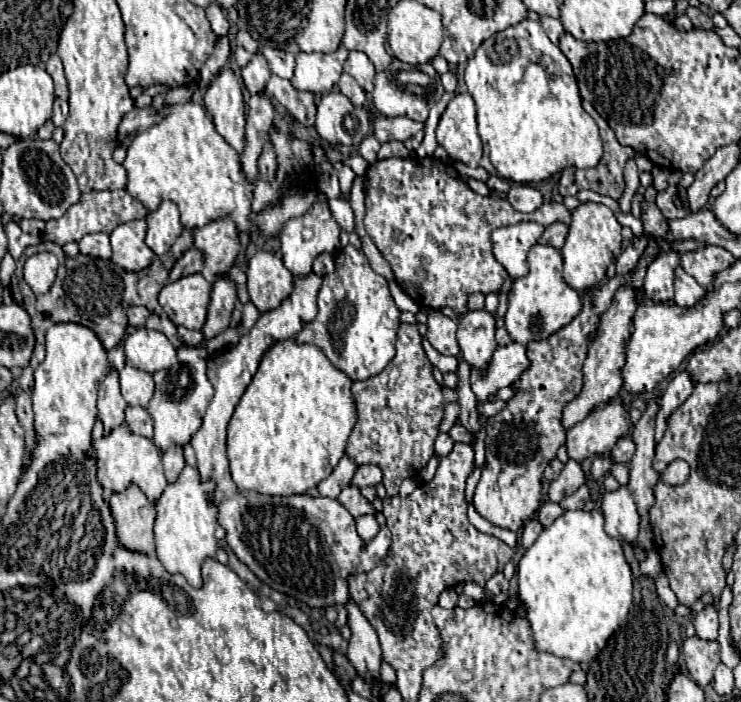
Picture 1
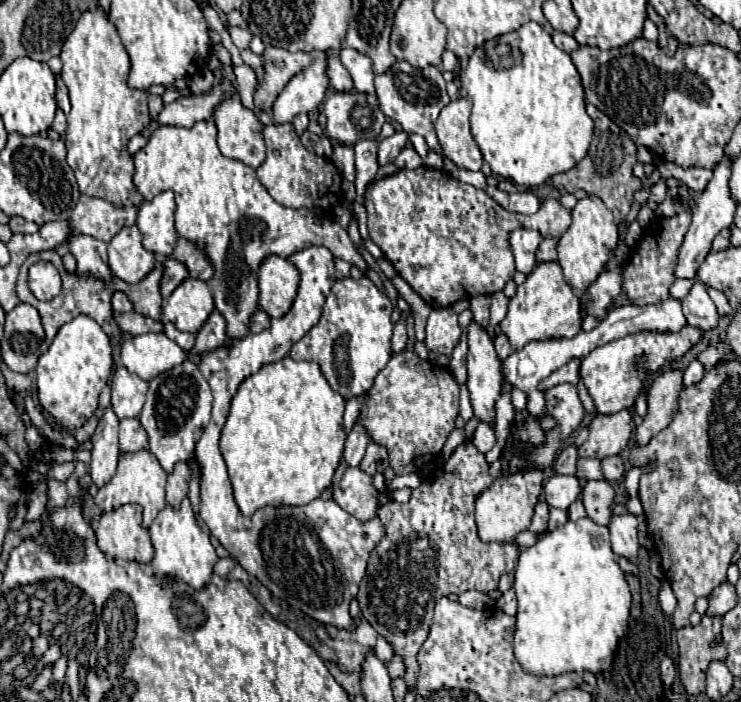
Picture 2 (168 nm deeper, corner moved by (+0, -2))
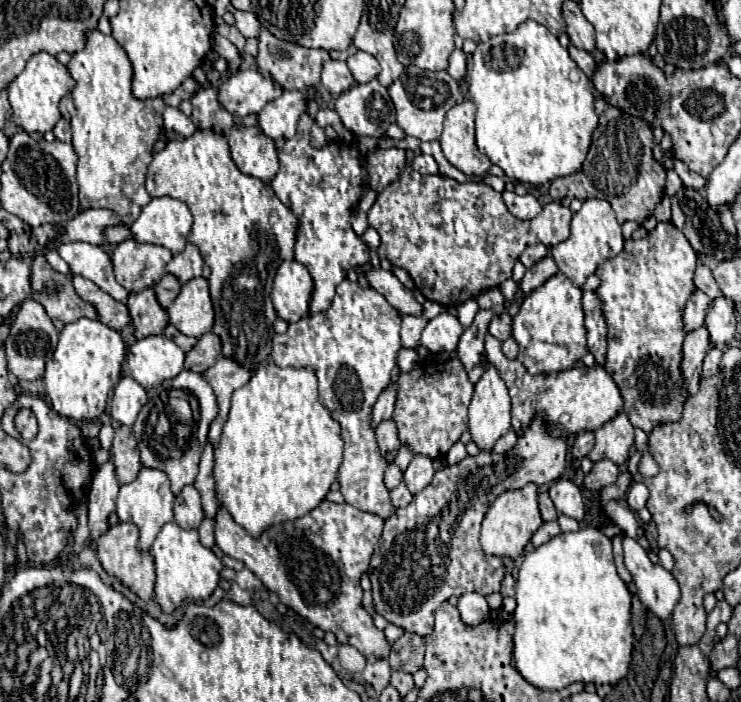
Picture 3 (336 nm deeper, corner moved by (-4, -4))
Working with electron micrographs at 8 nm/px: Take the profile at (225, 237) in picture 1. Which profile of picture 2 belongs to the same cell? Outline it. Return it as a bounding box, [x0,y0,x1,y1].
[172,236,214,280]

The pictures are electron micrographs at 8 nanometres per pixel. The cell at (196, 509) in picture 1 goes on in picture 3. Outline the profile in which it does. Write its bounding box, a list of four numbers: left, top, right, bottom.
[150,522,222,612]

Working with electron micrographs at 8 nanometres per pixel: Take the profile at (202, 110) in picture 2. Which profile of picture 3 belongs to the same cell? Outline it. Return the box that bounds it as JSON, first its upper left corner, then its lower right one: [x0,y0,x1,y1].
[220,70,282,116]

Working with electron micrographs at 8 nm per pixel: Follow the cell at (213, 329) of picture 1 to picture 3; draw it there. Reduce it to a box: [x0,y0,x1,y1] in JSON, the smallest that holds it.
[186,332,220,374]

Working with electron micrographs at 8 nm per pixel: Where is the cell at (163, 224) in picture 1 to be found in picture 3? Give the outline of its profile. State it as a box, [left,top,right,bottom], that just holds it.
[130,196,192,254]

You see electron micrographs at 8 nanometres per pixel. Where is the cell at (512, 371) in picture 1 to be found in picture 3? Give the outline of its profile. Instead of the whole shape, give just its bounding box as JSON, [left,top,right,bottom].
[684,290,712,332]

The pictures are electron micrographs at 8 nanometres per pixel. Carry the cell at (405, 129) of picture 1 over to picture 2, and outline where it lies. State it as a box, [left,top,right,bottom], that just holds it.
[378,130,408,164]

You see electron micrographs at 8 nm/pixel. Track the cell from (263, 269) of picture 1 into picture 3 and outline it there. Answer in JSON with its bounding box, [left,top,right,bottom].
[272,260,314,322]

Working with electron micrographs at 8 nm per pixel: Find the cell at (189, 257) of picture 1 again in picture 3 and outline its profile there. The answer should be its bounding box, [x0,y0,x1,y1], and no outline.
[154,274,180,308]

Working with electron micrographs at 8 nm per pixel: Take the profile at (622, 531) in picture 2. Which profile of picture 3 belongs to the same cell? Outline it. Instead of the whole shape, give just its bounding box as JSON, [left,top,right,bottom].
[624,536,680,620]

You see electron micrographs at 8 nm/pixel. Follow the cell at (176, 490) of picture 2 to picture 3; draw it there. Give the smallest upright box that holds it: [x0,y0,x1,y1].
[174,486,204,528]

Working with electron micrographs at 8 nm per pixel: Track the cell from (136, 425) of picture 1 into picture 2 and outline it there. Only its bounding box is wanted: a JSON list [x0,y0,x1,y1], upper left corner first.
[120,418,146,452]

